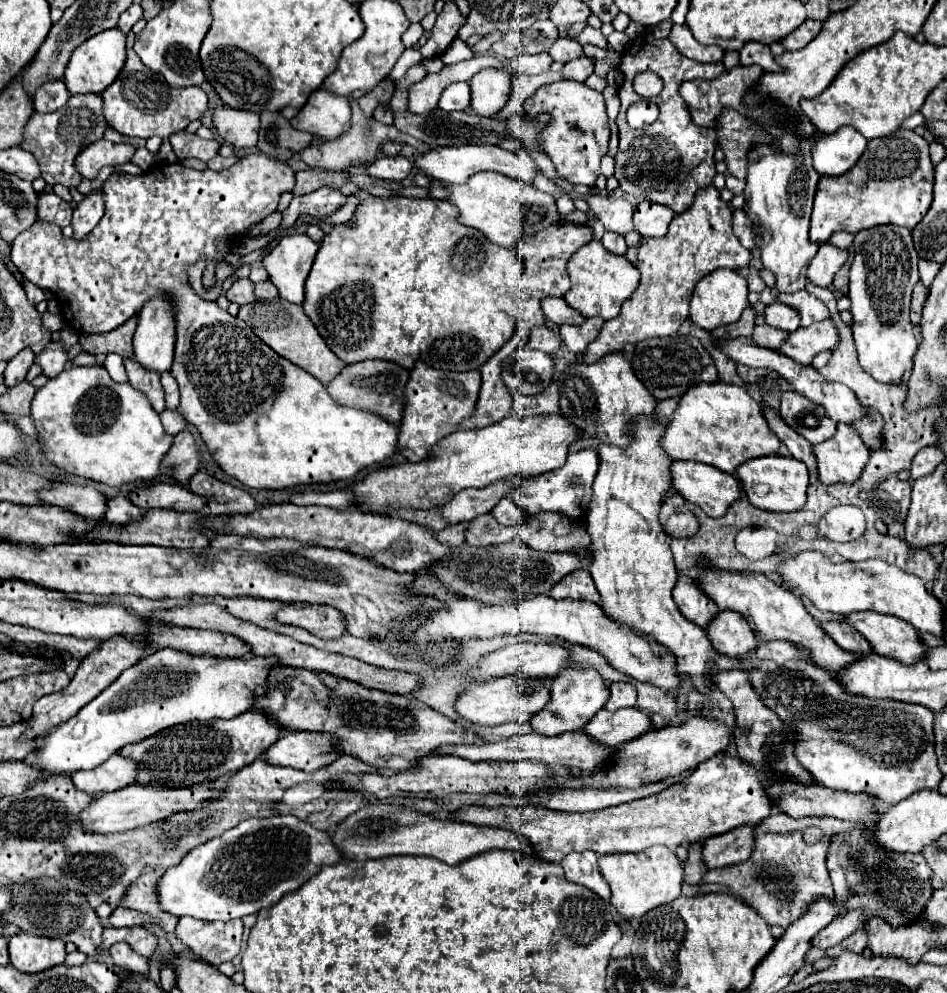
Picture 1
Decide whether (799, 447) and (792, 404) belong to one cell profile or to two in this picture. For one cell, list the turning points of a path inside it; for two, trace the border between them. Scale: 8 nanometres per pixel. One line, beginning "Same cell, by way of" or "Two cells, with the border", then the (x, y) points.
Two cells, with the border (778, 414), (789, 427), (799, 432), (800, 436), (803, 436), (813, 445)

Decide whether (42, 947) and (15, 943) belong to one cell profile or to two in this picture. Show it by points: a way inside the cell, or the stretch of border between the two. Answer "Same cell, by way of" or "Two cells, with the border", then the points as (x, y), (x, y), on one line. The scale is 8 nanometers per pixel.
Same cell, by way of (20, 950)

